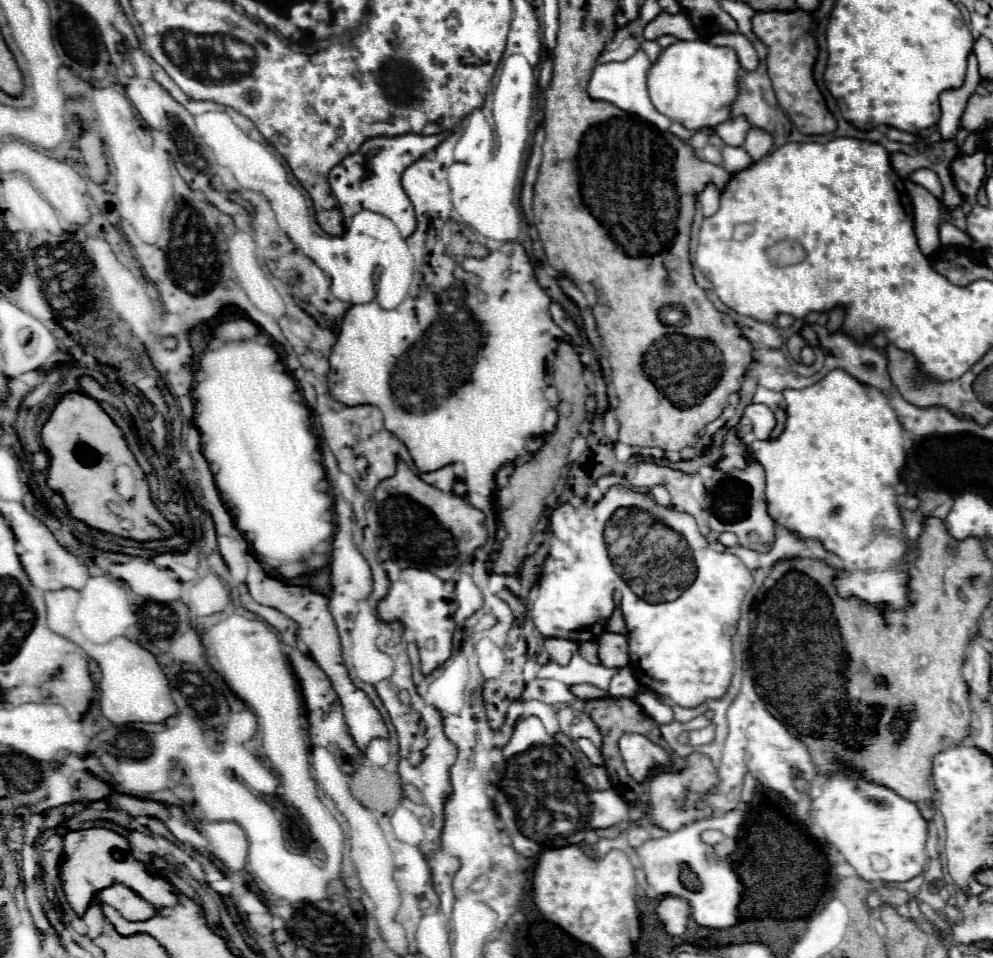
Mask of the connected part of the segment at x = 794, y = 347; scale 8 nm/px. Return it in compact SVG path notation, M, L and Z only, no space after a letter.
M793 333L793 335L787 339L787 349L789 349L789 353L791 353L791 357L793 357L795 361L799 361L799 353L801 353L803 345L805 345L805 339L803 339L799 333Z

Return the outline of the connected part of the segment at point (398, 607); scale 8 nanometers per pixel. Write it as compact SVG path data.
M403 569L399 579L391 583L391 589L383 601L379 601L379 617L383 621L401 621L415 639L421 655L421 671L429 675L437 667L441 667L451 655L451 637L455 631L453 615L457 611L455 593L447 591L443 581L437 579L431 571L425 569Z

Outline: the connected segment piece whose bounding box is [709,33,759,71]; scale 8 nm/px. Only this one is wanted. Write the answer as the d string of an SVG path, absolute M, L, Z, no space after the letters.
M717 33L709 39L713 45L725 45L725 47L731 47L735 49L737 57L739 57L739 63L745 71L753 71L757 67L757 53L751 45L751 41L741 35L741 33Z

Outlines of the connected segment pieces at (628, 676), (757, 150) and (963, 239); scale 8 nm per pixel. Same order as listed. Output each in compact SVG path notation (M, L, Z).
M629 666L618 669L617 673L611 680L609 686L609 696L617 699L621 697L635 697L639 682L635 678L632 669Z
M749 129L745 143L743 143L743 149L751 155L753 161L759 161L771 151L771 143L773 143L773 139L769 139L769 135L765 135L765 131Z
M943 221L939 227L939 235L941 235L941 243L943 245L961 245L961 247L971 247L971 239L969 235L965 235L961 229L957 229L955 225Z

